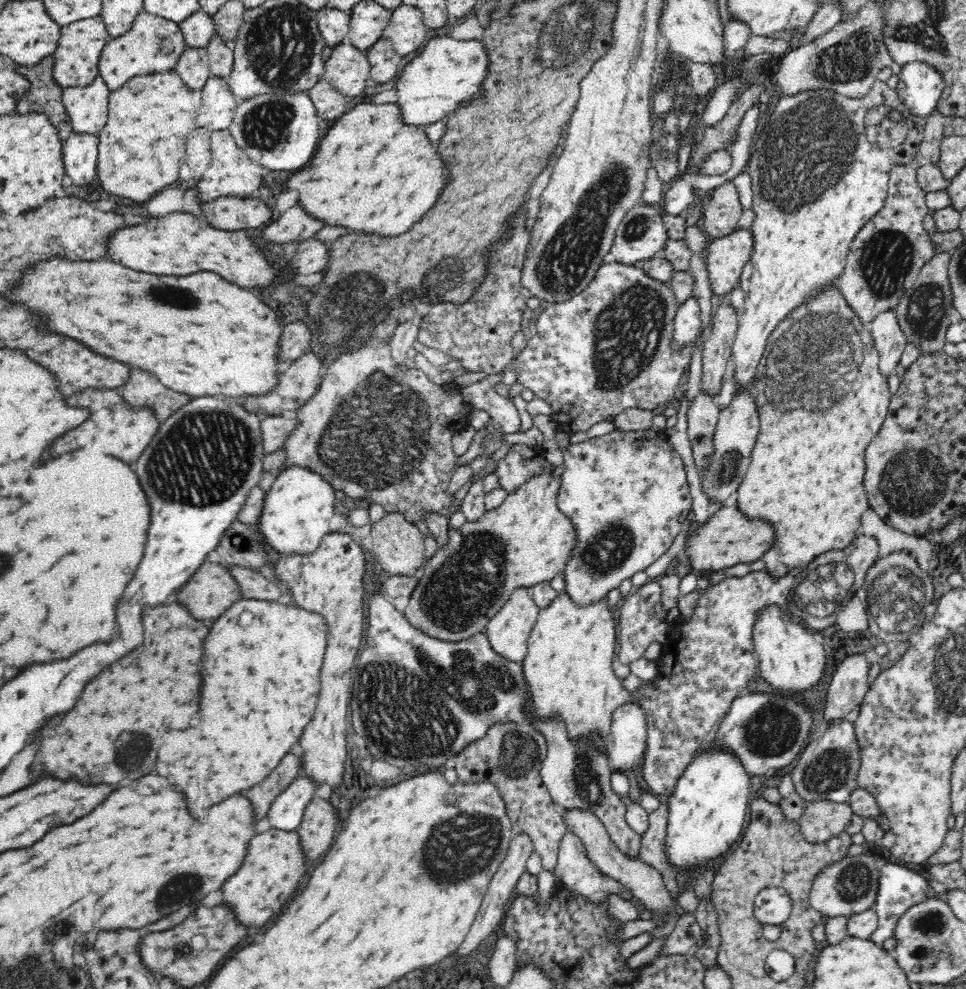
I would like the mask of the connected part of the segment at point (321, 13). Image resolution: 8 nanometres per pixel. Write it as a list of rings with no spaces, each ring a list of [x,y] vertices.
[[[328,8],[317,11],[318,26],[326,45],[336,47],[347,41],[350,15],[347,11]]]

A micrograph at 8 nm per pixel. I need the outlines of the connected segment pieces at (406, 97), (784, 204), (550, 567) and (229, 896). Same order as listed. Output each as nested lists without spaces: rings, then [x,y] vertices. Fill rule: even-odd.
[[[448,35],[431,38],[422,52],[406,64],[394,87],[394,104],[398,104],[403,124],[425,127],[443,121],[461,102],[468,102],[481,92],[488,65],[485,47],[479,39],[456,40]]]
[[[875,81],[872,88],[868,91],[866,96],[859,99],[851,99],[844,95],[827,91],[824,89],[809,90],[794,96],[782,97],[776,104],[774,111],[770,114],[768,121],[762,128],[762,132],[758,134],[758,140],[754,139],[748,146],[749,159],[744,165],[743,171],[750,176],[752,180],[752,206],[754,211],[754,220],[749,228],[752,233],[752,254],[750,254],[750,260],[746,262],[742,272],[740,274],[740,280],[738,286],[744,291],[745,302],[742,311],[739,313],[739,326],[732,342],[732,348],[730,348],[730,365],[734,365],[733,368],[733,383],[737,386],[738,391],[746,388],[751,384],[752,378],[756,372],[758,362],[762,358],[762,354],[765,353],[767,339],[774,332],[774,329],[780,324],[780,322],[786,320],[790,314],[794,314],[801,304],[809,301],[812,297],[815,297],[818,293],[821,293],[824,289],[829,289],[833,286],[833,282],[842,274],[844,270],[848,253],[850,250],[850,243],[854,240],[854,237],[860,232],[860,229],[868,222],[874,215],[878,214],[879,210],[884,206],[886,200],[886,194],[888,194],[888,182],[890,171],[895,166],[908,165],[915,166],[918,158],[921,159],[919,154],[919,146],[923,139],[923,132],[925,131],[926,118],[913,116],[902,103],[900,95],[896,92],[896,89],[889,88],[885,82]],[[877,106],[886,106],[896,109],[897,113],[902,113],[902,116],[907,122],[907,134],[902,144],[888,149],[876,149],[870,145],[870,142],[866,139],[864,133],[864,116],[869,109]]]
[[[548,465],[548,472],[531,478],[519,486],[498,508],[486,511],[480,520],[466,521],[458,529],[450,528],[447,544],[440,546],[436,553],[429,553],[421,567],[419,582],[409,596],[409,604],[403,611],[403,615],[412,626],[432,638],[443,641],[466,640],[487,628],[490,618],[502,608],[503,604],[506,604],[514,590],[550,583],[557,574],[562,573],[574,549],[575,531],[570,519],[558,511],[556,496],[560,477],[553,478],[552,469],[553,467]]]
[[[270,829],[250,838],[246,856],[240,868],[226,878],[221,886],[220,904],[234,911],[234,919],[244,926],[262,926],[296,894],[302,876],[306,874],[306,859],[296,831]]]

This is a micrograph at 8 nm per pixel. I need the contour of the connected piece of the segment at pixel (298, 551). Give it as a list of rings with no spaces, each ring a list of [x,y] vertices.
[[[298,466],[287,468],[276,475],[270,489],[264,494],[262,514],[260,514],[254,528],[263,539],[269,552],[272,549],[281,557],[310,556],[318,549],[322,540],[330,534],[330,519],[334,514],[334,489],[320,475]]]

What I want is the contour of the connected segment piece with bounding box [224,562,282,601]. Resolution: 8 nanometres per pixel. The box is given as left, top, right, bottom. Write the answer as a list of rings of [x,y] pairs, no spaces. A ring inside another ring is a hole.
[[[239,562],[227,564],[224,569],[234,577],[242,599],[274,601],[282,596],[278,584],[272,584],[268,578],[242,567]]]

